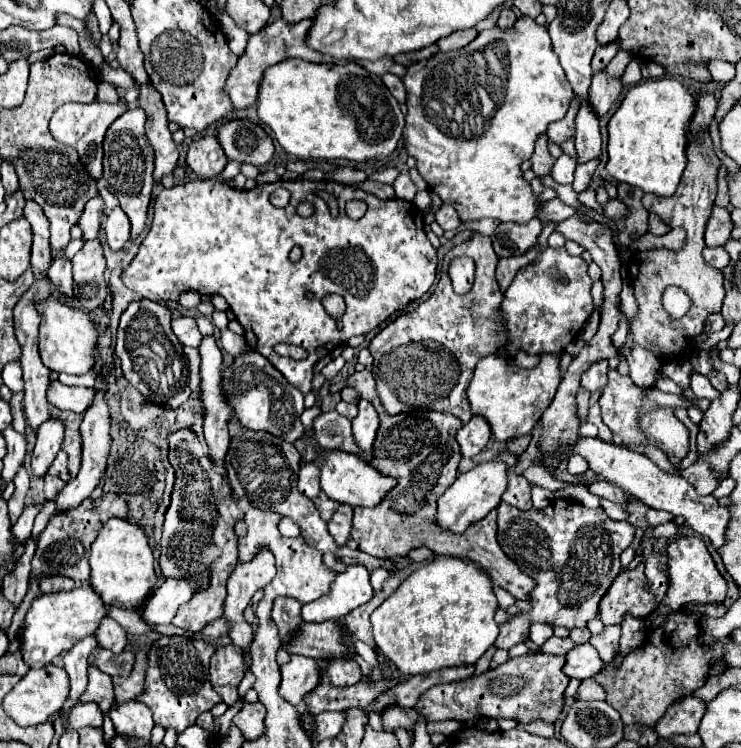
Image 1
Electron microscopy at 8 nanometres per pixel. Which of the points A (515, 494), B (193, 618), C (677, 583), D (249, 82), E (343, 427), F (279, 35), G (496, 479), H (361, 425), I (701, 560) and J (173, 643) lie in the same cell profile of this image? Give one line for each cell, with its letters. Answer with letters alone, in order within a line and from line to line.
A
B
C I
D F
E
G
H
J

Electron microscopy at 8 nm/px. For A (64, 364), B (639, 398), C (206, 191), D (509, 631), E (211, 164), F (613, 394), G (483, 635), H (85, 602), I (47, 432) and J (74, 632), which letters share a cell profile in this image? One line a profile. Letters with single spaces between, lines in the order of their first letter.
A
B F
C
D
E
G
H J
I

